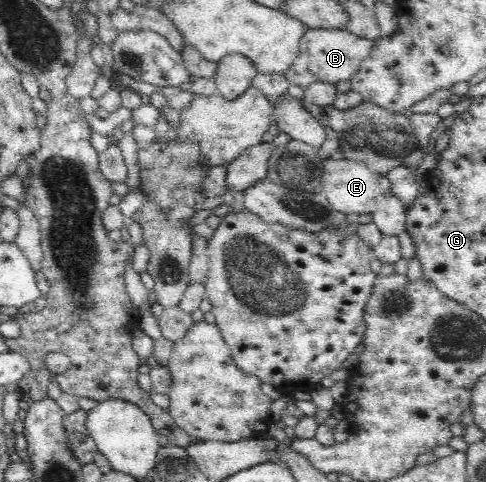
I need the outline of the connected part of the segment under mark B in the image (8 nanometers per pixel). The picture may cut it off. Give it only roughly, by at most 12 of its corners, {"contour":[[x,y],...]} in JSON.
{"contour":[[307,29],[285,76],[294,85],[348,81],[376,40]]}

